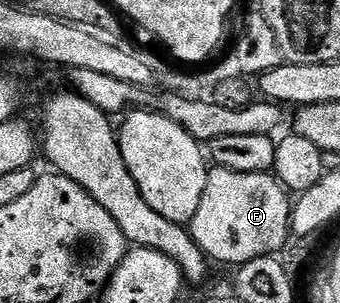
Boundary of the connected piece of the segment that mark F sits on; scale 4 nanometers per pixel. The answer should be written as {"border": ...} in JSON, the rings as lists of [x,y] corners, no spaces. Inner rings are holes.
{"border":[[[213,168],[206,179],[206,191],[198,211],[190,222],[192,238],[202,247],[202,251],[213,262],[239,267],[259,257],[279,254],[280,248],[290,241],[293,202],[283,185],[272,173],[239,173],[229,169]]]}

